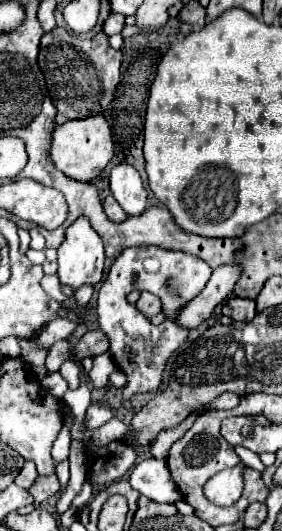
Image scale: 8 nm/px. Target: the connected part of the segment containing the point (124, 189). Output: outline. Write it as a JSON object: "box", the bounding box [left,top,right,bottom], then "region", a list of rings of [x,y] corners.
{"box":[110,162,148,216],"region":[[[126,162],[116,164],[110,172],[110,190],[128,216],[136,216],[146,210],[148,190],[134,166]]]}

